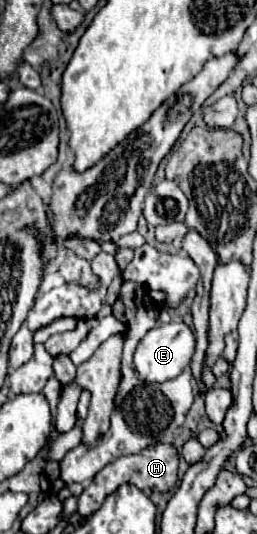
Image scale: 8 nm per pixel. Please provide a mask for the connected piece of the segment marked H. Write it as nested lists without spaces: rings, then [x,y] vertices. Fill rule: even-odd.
[[[153,444],[145,450],[141,450],[139,454],[129,454],[129,456],[121,456],[117,460],[113,460],[111,464],[107,464],[99,474],[94,477],[91,484],[83,490],[78,499],[77,512],[83,517],[88,518],[99,510],[99,506],[103,504],[103,498],[111,492],[115,492],[123,482],[131,482],[135,486],[139,486],[145,492],[165,492],[169,488],[173,488],[177,484],[177,450],[171,444]]]

